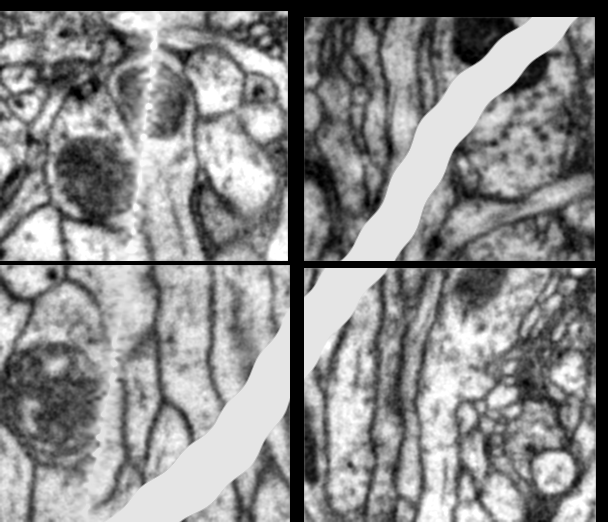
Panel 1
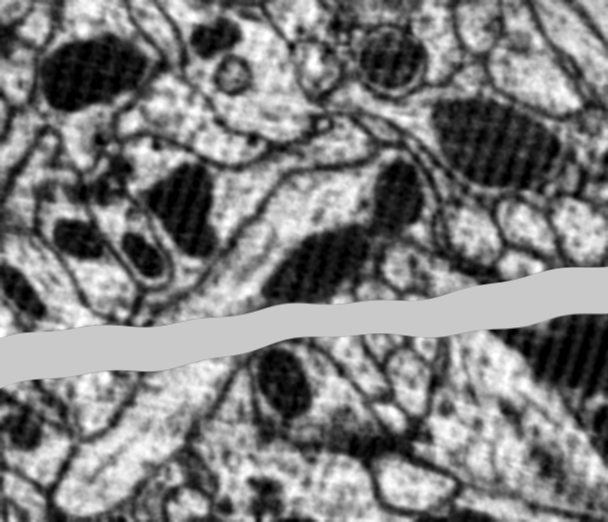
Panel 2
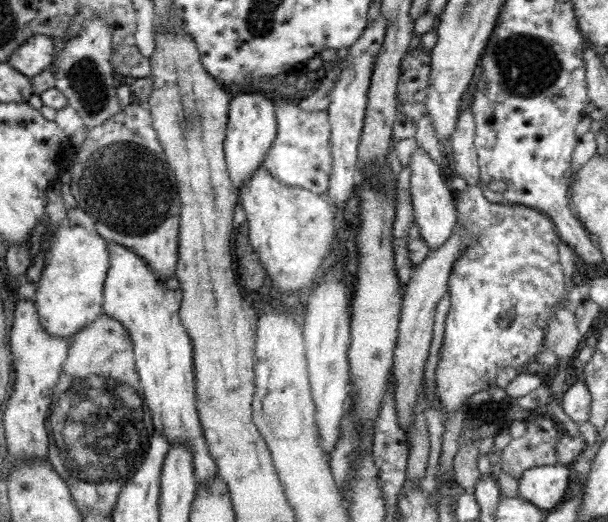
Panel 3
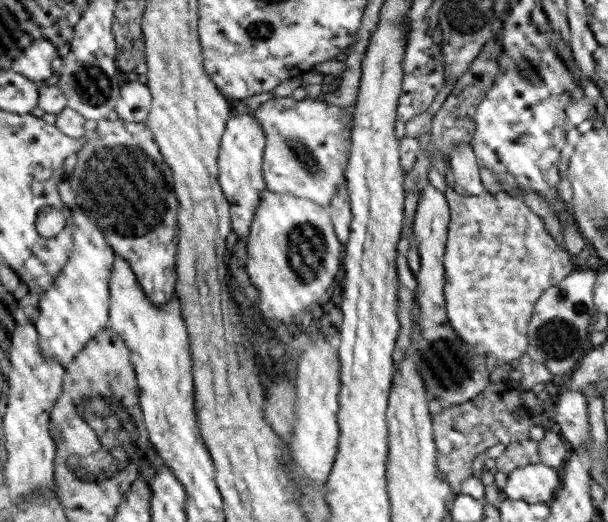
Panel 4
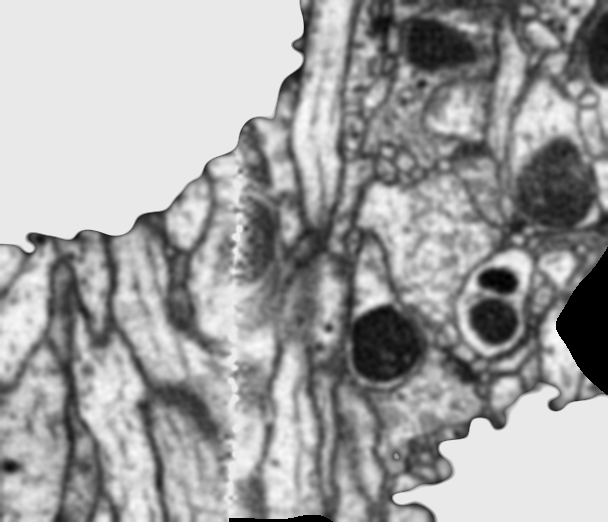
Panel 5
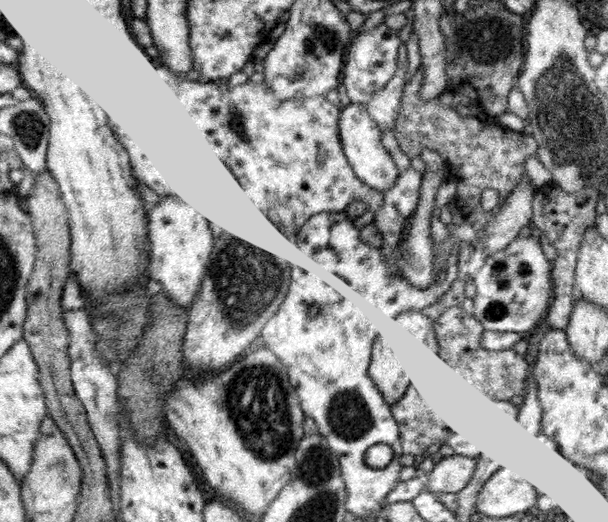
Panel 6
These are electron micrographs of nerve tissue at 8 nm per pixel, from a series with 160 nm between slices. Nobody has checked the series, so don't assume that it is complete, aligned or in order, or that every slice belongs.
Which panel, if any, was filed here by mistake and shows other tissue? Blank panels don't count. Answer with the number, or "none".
2

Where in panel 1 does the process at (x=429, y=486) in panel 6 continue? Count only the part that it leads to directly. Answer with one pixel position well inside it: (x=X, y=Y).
(x=552, y=473)

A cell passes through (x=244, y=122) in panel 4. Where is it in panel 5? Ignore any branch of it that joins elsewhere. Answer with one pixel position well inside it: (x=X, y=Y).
(x=185, y=203)

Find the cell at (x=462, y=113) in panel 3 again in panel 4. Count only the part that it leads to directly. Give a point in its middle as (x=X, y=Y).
(x=462, y=161)

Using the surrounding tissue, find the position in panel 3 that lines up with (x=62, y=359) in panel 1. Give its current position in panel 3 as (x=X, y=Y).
(x=105, y=383)

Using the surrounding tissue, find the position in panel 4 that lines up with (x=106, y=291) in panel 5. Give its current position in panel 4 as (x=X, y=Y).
(x=164, y=296)

